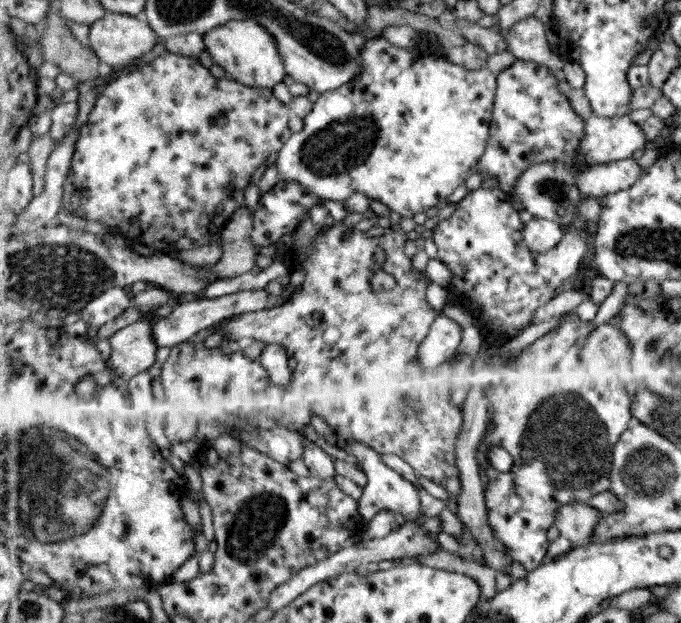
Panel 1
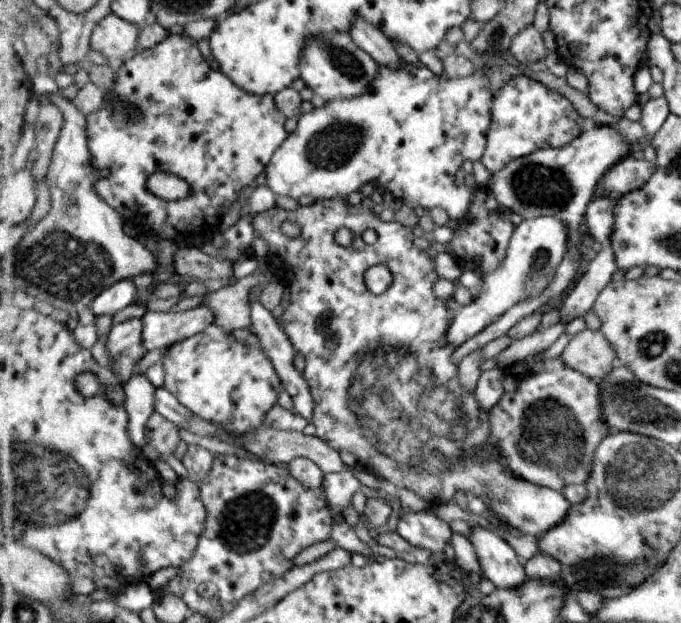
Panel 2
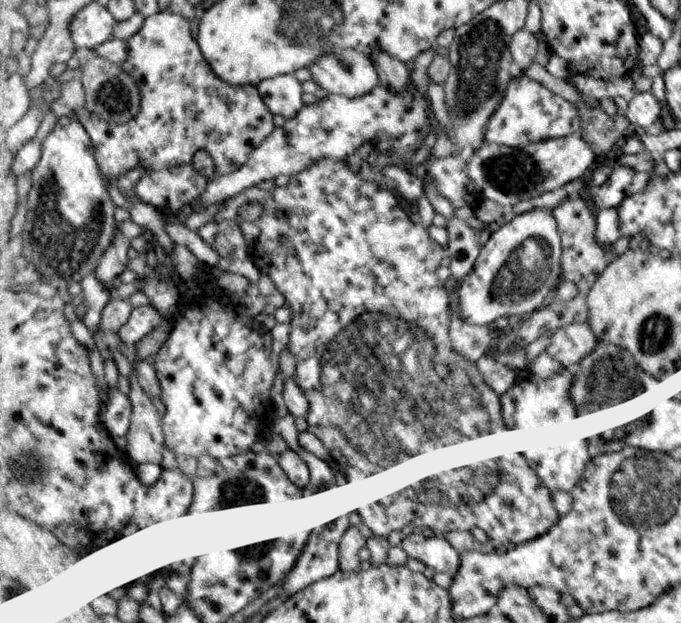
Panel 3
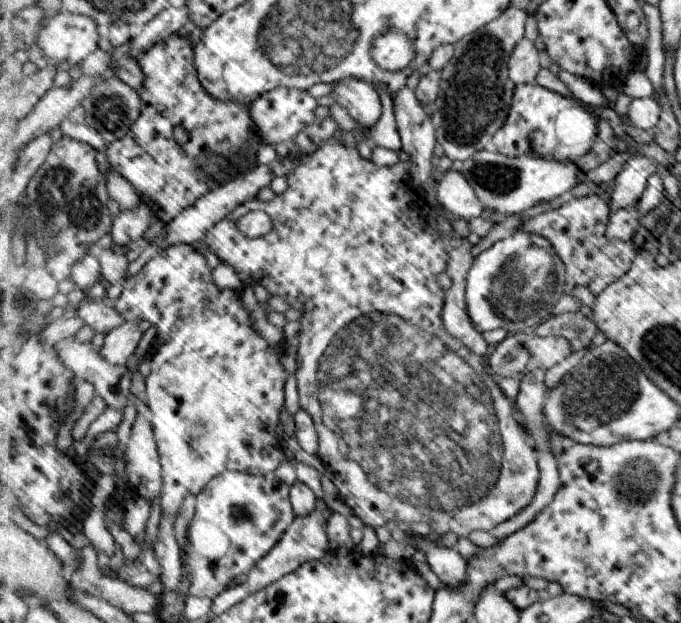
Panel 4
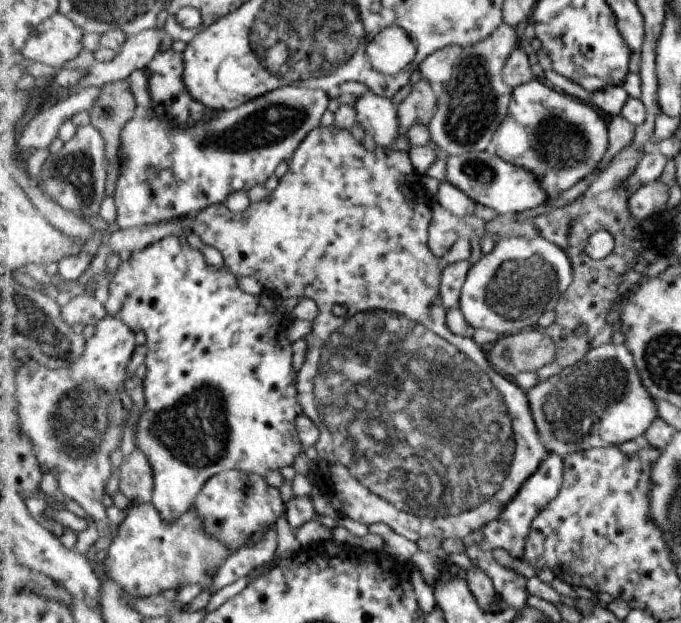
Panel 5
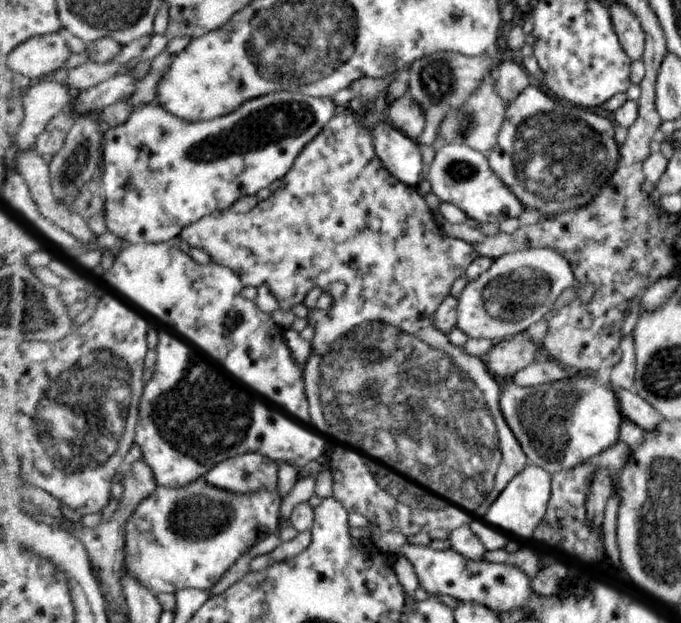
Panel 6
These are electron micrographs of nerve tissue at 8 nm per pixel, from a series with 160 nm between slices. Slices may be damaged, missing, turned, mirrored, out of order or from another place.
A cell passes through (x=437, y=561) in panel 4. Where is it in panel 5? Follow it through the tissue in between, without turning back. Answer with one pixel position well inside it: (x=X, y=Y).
(x=453, y=596)

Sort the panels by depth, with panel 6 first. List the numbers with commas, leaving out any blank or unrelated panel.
6, 5, 4, 3, 2, 1

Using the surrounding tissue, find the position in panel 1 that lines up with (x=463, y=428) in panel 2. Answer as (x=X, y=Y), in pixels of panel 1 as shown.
(x=469, y=428)

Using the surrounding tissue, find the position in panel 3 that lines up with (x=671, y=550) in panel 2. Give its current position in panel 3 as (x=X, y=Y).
(x=678, y=568)

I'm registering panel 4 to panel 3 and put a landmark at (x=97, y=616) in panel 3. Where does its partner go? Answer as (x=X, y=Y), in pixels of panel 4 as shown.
(x=90, y=598)

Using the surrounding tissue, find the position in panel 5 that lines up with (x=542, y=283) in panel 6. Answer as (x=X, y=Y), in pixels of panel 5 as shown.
(x=545, y=278)

